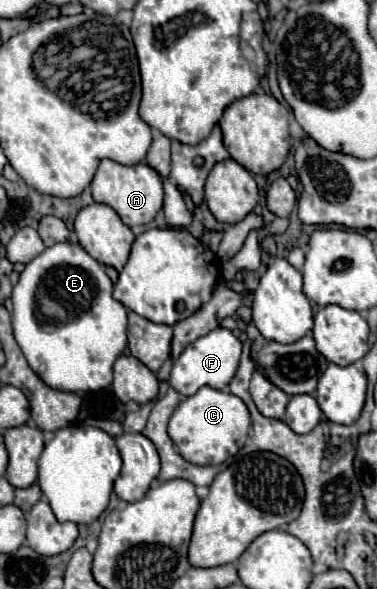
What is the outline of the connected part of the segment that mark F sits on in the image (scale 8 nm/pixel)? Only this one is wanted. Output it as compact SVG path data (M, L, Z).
M213 329L211 333L203 335L201 339L197 339L195 343L191 343L181 355L179 359L173 363L171 369L171 379L169 385L189 397L195 395L201 387L209 385L213 389L225 389L229 385L229 381L233 379L235 371L237 371L237 363L239 363L239 355L241 355L241 341L229 331L229 329Z

